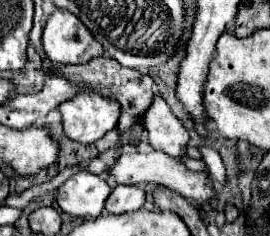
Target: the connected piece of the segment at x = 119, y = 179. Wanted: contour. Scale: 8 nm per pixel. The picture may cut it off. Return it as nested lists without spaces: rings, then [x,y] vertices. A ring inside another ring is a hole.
[[[155,151],[148,154],[129,152],[129,154],[121,154],[113,166],[109,166],[107,170],[107,182],[111,188],[119,186],[119,184],[129,184],[129,186],[165,186],[171,188],[175,194],[181,194],[183,198],[191,198],[195,204],[207,204],[209,198],[213,196],[213,188],[209,184],[209,178],[205,172],[191,172],[180,161],[171,158],[169,155]]]

